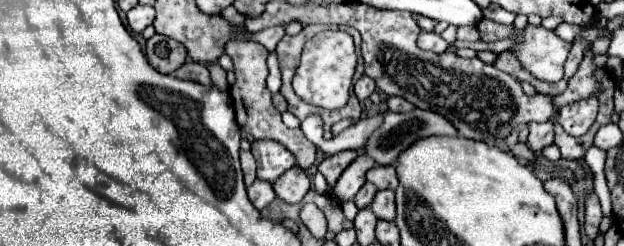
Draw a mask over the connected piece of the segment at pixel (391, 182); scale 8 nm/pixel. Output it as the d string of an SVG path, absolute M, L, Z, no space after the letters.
M374 166L372 170L368 170L366 178L368 178L368 182L372 182L378 190L384 190L384 188L396 190L396 186L398 186L398 178L396 178L394 166Z

